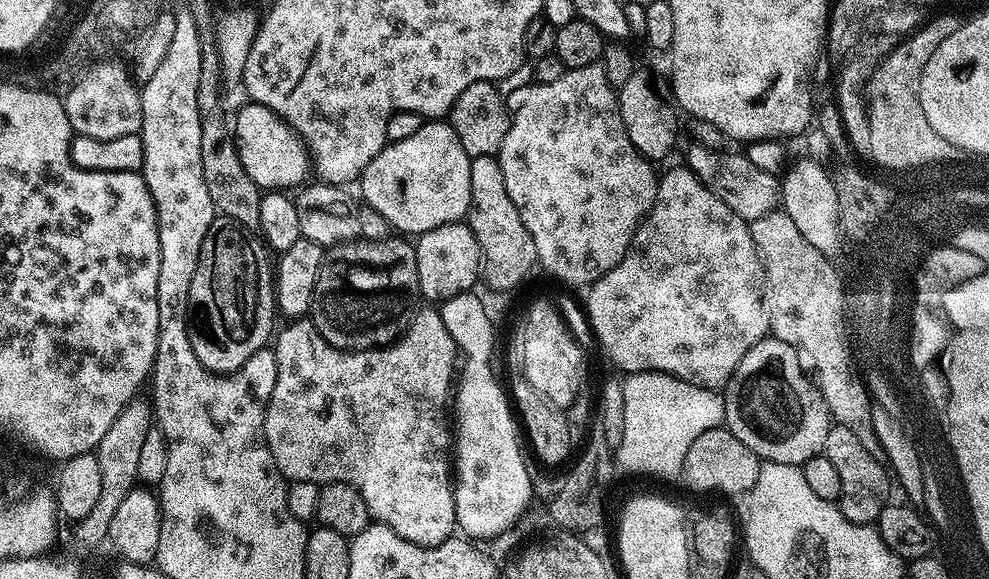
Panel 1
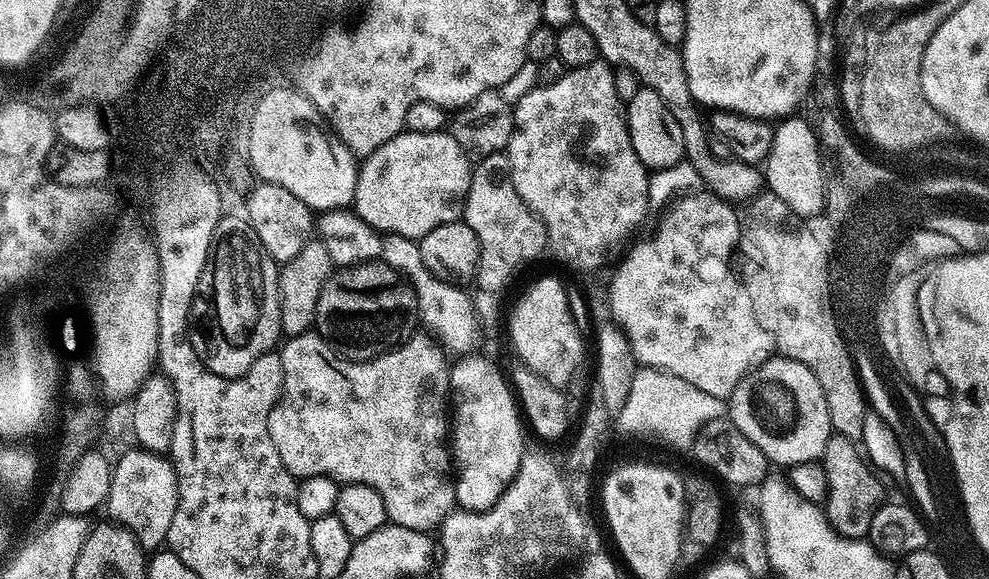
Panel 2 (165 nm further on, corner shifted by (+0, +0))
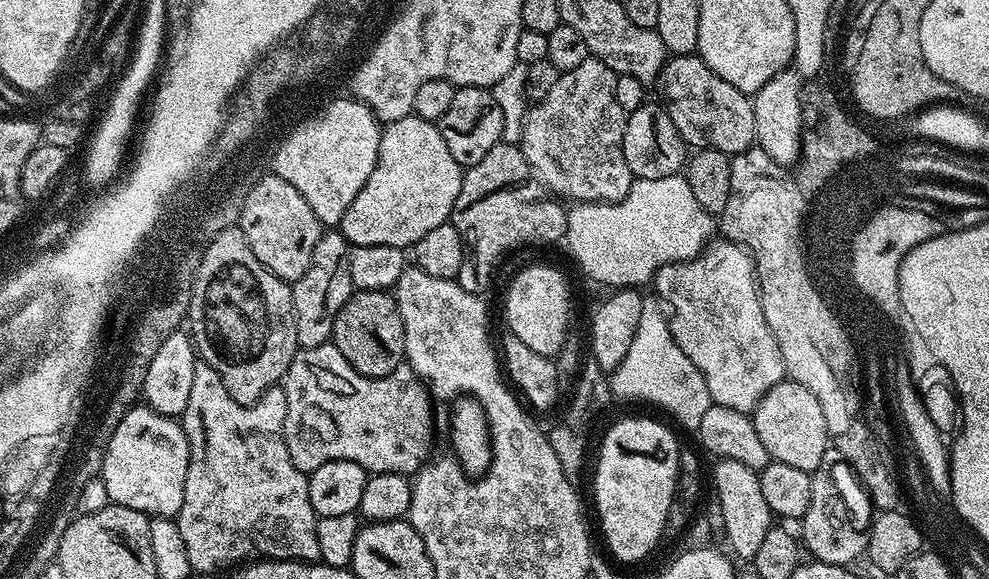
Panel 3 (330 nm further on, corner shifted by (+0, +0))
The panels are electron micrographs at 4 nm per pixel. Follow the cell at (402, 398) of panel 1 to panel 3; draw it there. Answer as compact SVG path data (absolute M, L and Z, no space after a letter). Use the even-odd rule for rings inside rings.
M329 342L297 350L282 387L286 394L284 441L294 466L306 474L326 462L345 460L356 462L369 474L393 472L411 477L433 455L434 400L407 366L395 368L388 376L363 376Z

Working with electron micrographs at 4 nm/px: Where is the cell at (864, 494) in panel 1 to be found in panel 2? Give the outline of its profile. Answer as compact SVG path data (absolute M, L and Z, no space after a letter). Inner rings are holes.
M835 434L826 442L822 463L828 483L826 515L833 532L839 536L847 536L850 540L867 537L871 528L871 519L885 499L884 488L880 485L879 478L875 476L877 473L862 455L857 441Z

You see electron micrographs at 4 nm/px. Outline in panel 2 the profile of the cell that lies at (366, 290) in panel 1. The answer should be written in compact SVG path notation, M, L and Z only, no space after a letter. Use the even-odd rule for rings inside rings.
M373 262L370 264L356 264L353 268L342 268L333 271L332 277L326 282L326 286L322 286L322 294L318 298L318 310L316 311L316 322L314 325L315 331L323 336L337 352L346 360L372 360L375 356L380 356L384 352L391 352L393 348L400 347L409 336L413 335L414 329L417 327L418 317L416 314L416 295L408 287L402 277L397 274L390 265L383 262Z

